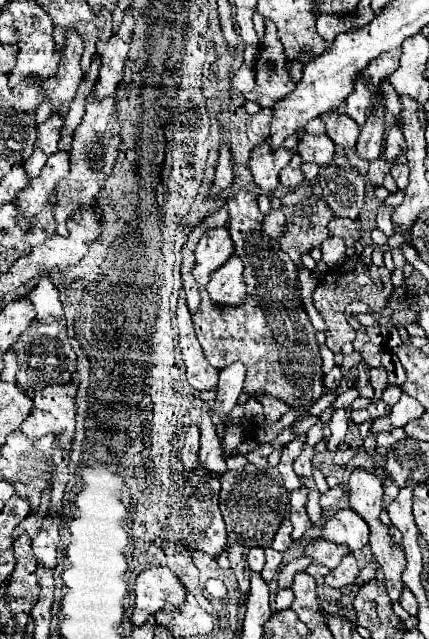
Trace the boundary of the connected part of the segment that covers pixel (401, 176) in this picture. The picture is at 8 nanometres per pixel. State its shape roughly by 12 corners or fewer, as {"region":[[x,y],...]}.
{"region":[[394,163],[392,177],[400,189],[408,183],[408,165]]}

